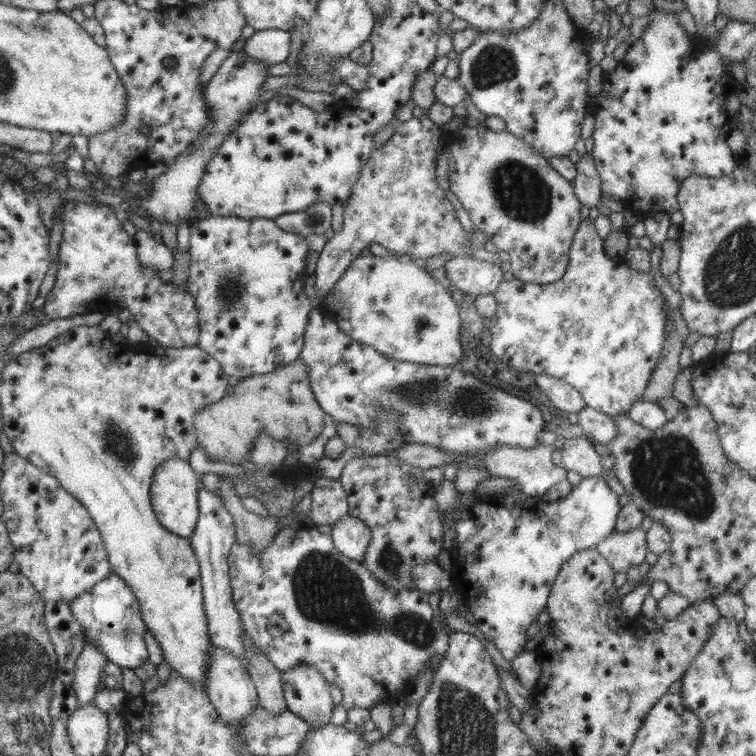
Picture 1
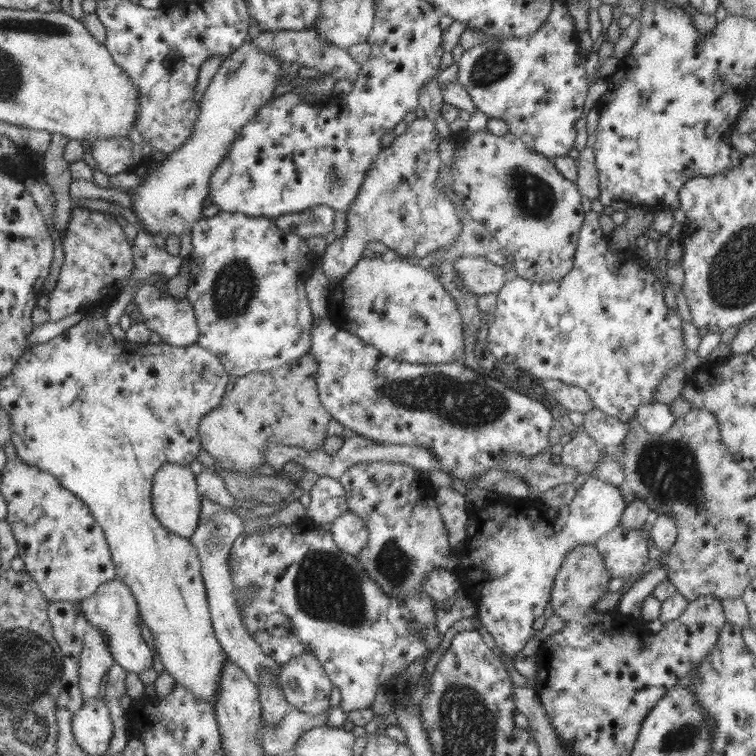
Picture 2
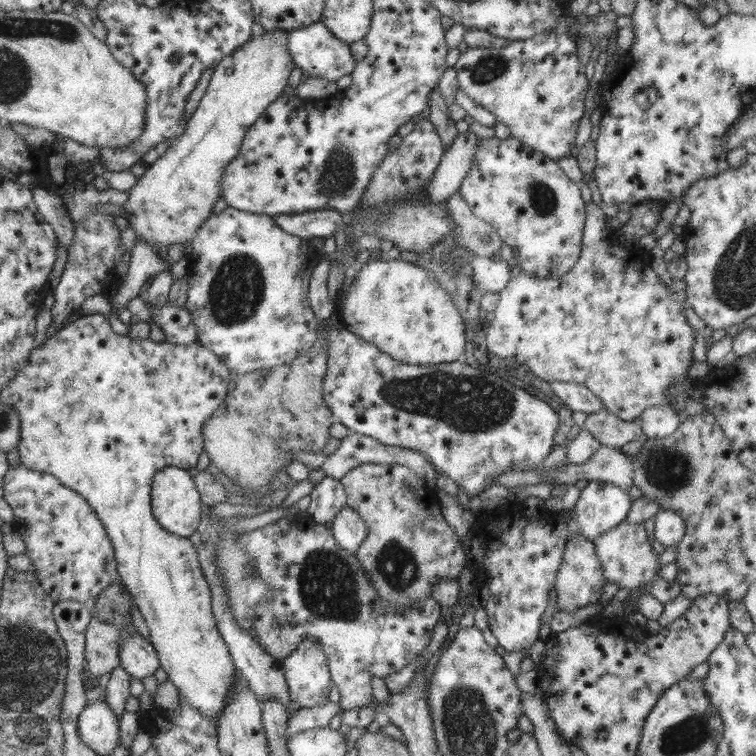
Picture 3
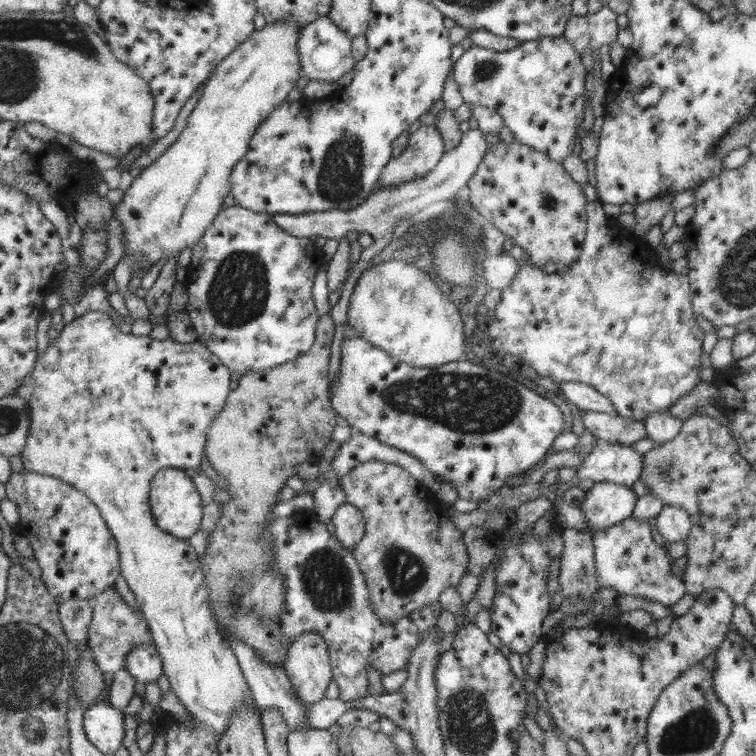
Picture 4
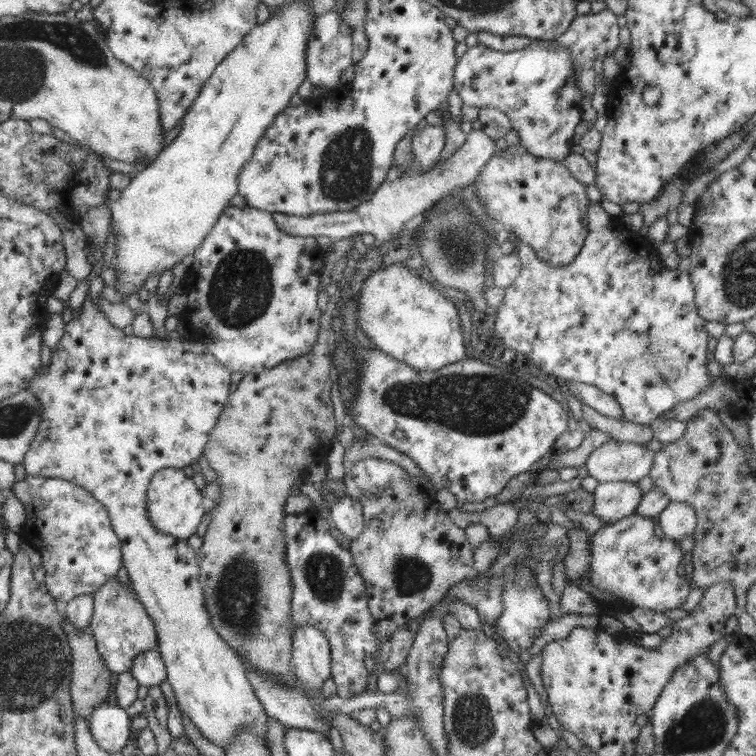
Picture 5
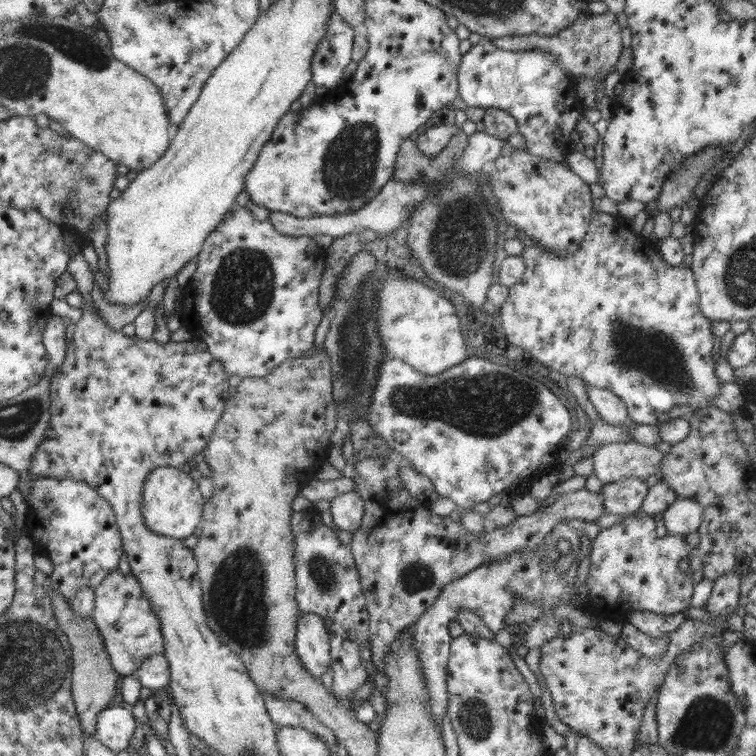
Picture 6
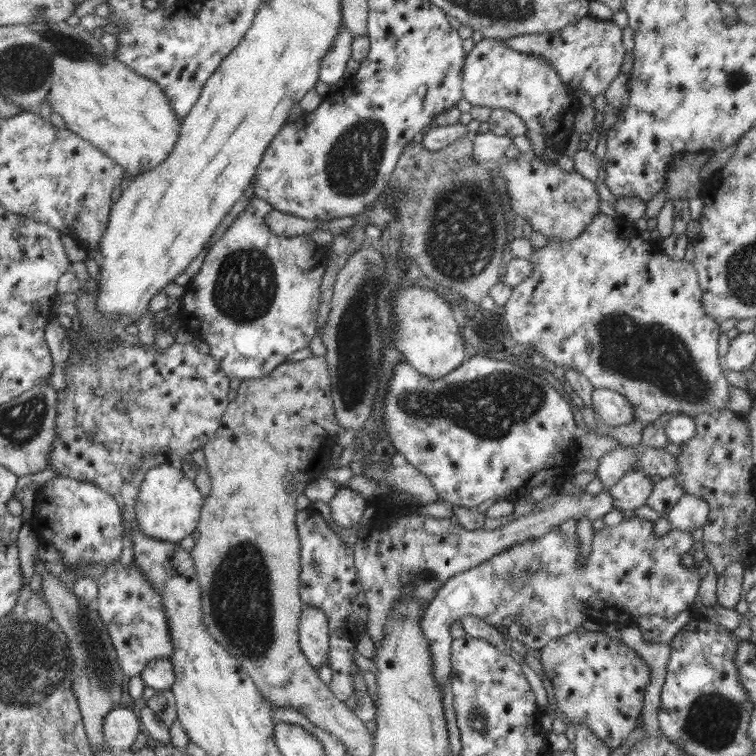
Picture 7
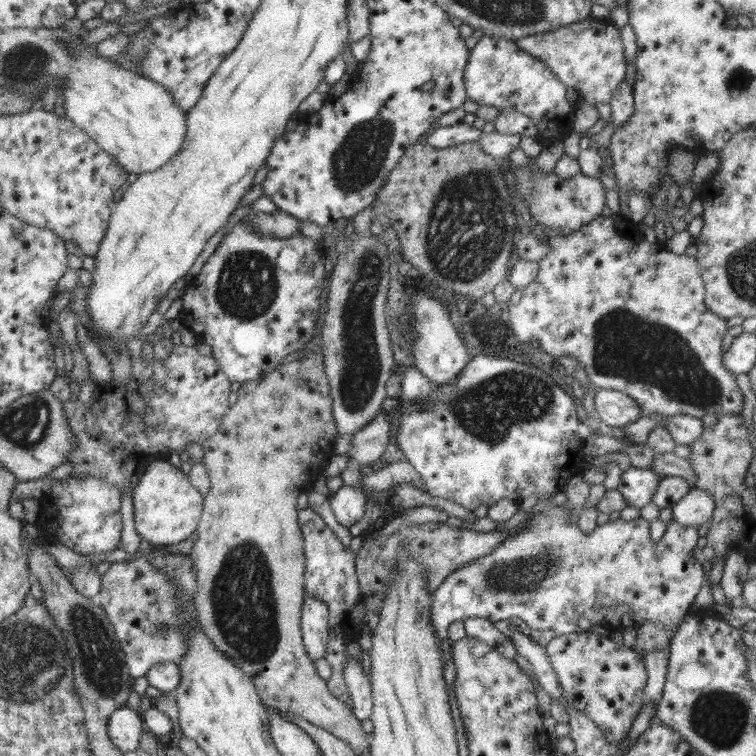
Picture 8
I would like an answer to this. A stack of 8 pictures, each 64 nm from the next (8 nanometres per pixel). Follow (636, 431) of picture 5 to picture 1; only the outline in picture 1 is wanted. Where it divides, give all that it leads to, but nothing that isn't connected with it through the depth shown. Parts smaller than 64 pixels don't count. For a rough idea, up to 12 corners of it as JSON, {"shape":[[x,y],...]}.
{"shape":[[587,407],[578,412],[578,425],[590,440],[613,442],[616,422]]}

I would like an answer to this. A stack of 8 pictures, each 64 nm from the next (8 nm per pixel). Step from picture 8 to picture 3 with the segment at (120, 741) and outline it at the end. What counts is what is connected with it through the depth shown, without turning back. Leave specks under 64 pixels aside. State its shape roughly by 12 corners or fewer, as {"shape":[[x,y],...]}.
{"shape":[[106,700],[88,701],[78,733],[99,755],[120,745],[120,722]]}

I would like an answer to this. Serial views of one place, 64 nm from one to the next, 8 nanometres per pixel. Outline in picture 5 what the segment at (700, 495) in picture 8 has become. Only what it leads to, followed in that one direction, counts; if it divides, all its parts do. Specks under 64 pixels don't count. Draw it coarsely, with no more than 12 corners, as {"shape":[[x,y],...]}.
{"shape":[[674,501],[657,518],[665,538],[692,536],[698,516]]}

